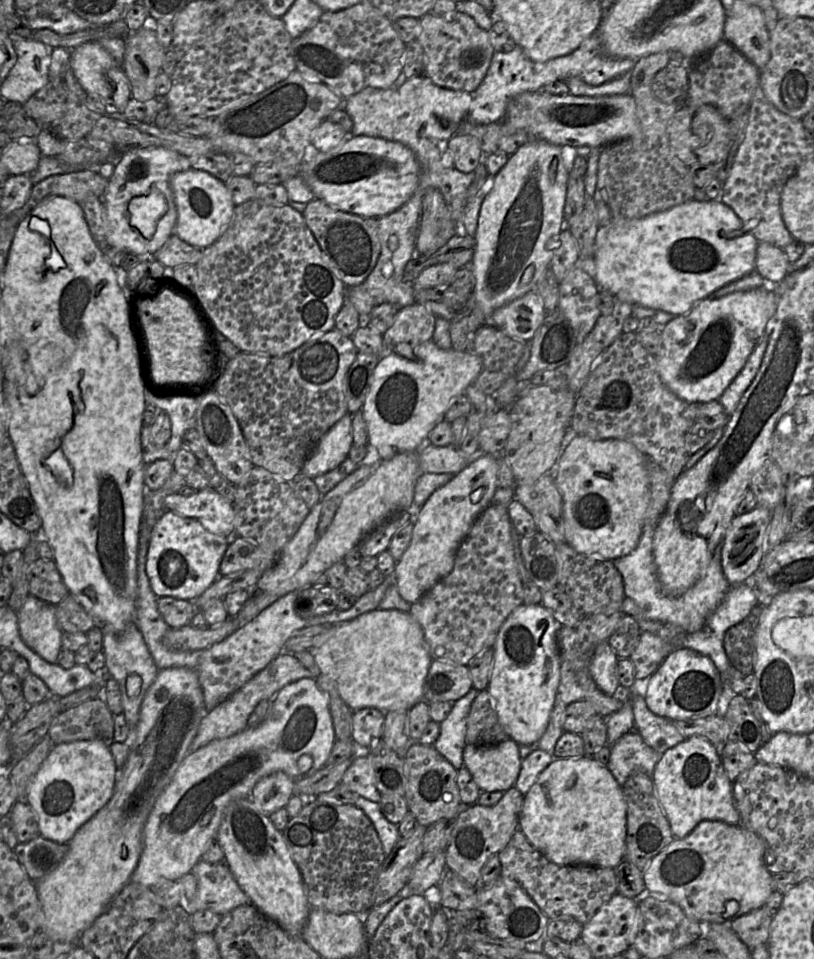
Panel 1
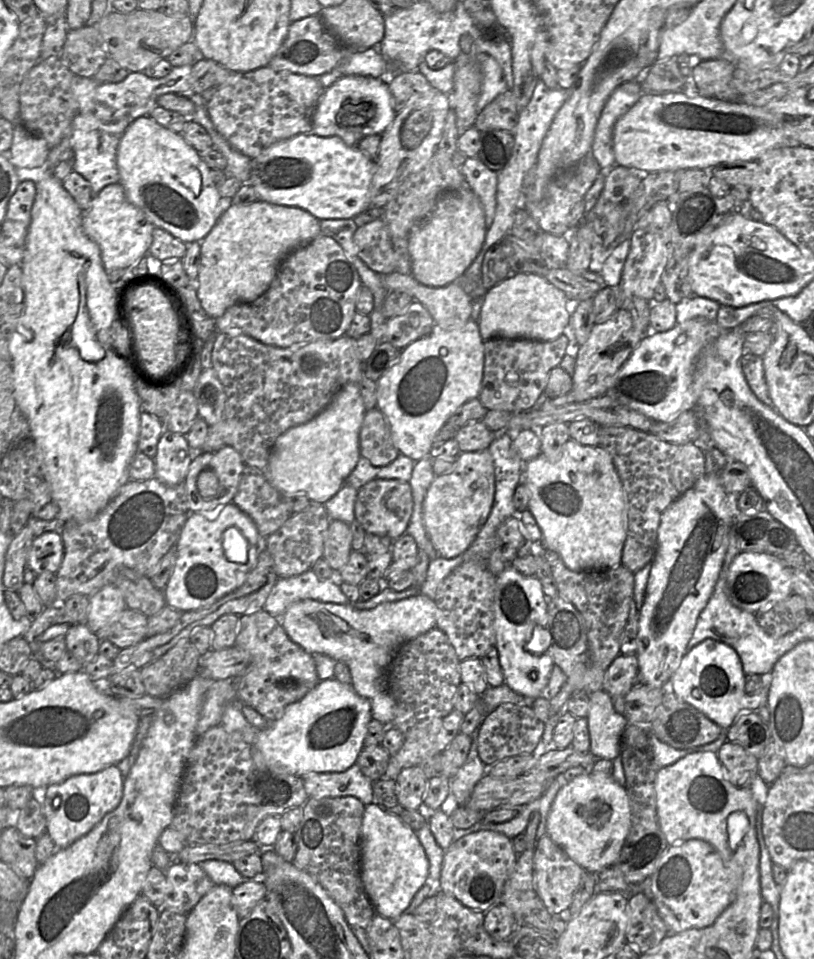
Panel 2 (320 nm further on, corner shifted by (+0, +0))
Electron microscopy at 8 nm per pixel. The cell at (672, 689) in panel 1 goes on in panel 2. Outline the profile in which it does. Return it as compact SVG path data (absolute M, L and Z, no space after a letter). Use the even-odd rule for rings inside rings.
M707 638L691 650L687 650L667 688L682 701L702 712L723 730L727 730L740 714L745 711L753 711L740 707L739 698L746 694L745 677L742 661L737 651L722 641Z

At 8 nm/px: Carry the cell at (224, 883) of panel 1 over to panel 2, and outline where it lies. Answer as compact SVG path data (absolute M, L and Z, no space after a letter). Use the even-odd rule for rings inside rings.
M175 861L165 873L169 883L169 892L164 902L157 907L159 913L161 910L170 910L188 915L215 885L197 863Z

